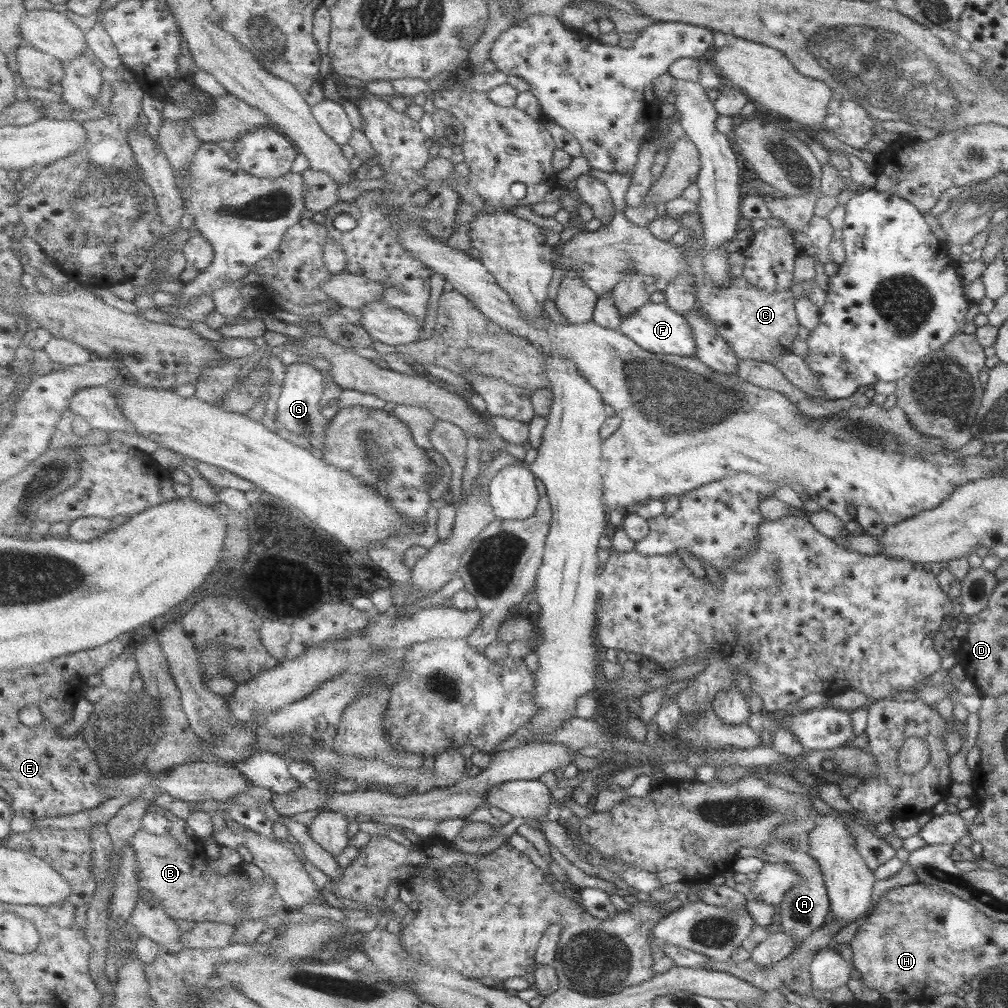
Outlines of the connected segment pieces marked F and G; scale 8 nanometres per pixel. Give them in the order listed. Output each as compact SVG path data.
M648 302L638 308L631 316L622 320L621 331L634 339L645 350L655 354L678 354L679 356L696 355L695 335L688 320L665 302Z
M293 363L286 367L284 379L282 380L279 398L277 400L276 424L287 429L292 436L304 436L305 438L316 438L319 442L324 440L326 430L332 419L327 419L321 414L319 404L325 390L325 374L313 366L304 363Z

